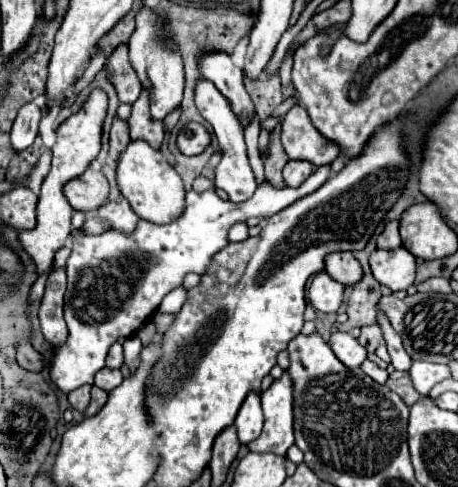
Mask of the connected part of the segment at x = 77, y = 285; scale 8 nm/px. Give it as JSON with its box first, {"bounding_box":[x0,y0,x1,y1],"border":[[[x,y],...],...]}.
{"bounding_box":[50,165,330,393],"border":[[[320,165],[296,189],[292,189],[288,185],[274,187],[268,181],[264,181],[258,185],[256,193],[244,203],[224,201],[216,195],[216,191],[204,191],[204,193],[188,191],[186,193],[186,207],[184,207],[182,215],[178,219],[174,219],[172,223],[156,225],[156,223],[142,219],[138,223],[136,231],[130,235],[122,235],[120,231],[104,231],[104,233],[94,235],[94,237],[90,237],[90,235],[74,237],[72,239],[72,255],[68,257],[68,263],[66,263],[70,295],[66,297],[66,303],[64,303],[64,319],[68,325],[68,339],[60,347],[52,347],[52,363],[50,363],[52,383],[62,393],[70,393],[82,385],[92,385],[94,373],[104,367],[104,359],[106,359],[110,345],[116,343],[118,337],[134,335],[138,331],[138,327],[142,327],[142,323],[148,321],[152,311],[158,309],[162,297],[168,291],[172,291],[174,287],[182,285],[182,281],[188,273],[202,275],[208,269],[208,265],[212,263],[214,255],[230,243],[228,231],[232,225],[246,221],[250,217],[268,219],[268,217],[276,215],[278,211],[282,211],[284,207],[288,207],[290,203],[294,203],[296,199],[316,191],[328,177],[330,177],[330,165]]]}

